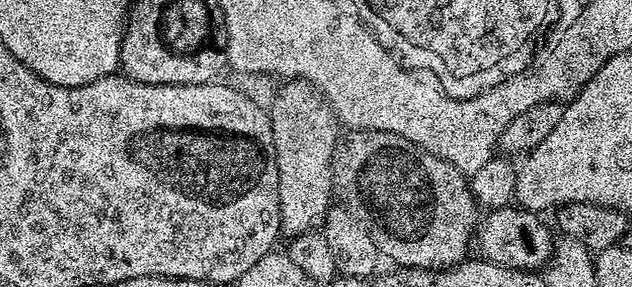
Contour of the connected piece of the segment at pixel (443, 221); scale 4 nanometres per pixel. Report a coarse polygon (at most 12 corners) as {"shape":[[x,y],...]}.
{"shape":[[405,136],[334,150],[335,199],[385,261],[447,270],[482,221],[471,183]]}

